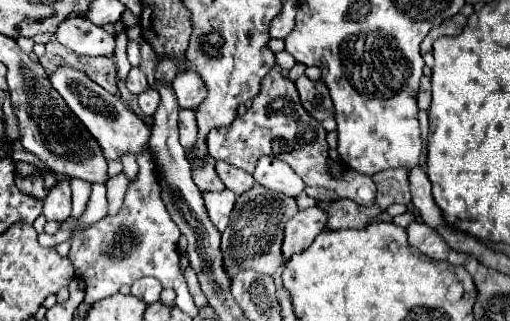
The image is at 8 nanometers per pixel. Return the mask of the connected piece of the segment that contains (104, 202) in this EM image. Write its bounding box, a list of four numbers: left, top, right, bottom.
[76,183,108,227]

